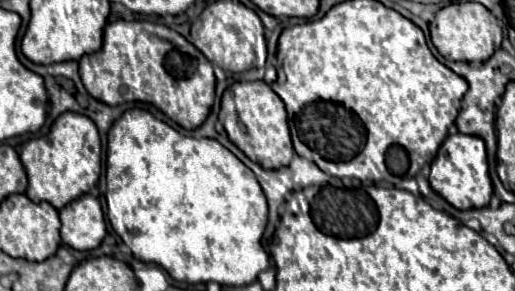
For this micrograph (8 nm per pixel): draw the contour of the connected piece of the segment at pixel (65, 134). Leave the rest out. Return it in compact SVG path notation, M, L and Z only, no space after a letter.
M61 113L47 135L33 137L23 144L20 159L25 165L29 187L27 197L35 203L47 201L55 209L63 209L69 201L85 195L99 180L101 173L101 141L95 123L81 113Z

